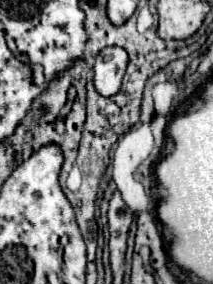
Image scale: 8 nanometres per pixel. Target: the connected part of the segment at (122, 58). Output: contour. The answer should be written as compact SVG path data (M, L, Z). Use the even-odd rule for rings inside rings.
M106 47L98 53L96 57L96 65L94 65L94 85L98 89L98 93L102 93L104 97L112 97L120 91L122 87L122 77L126 73L128 67L128 53L122 47Z

